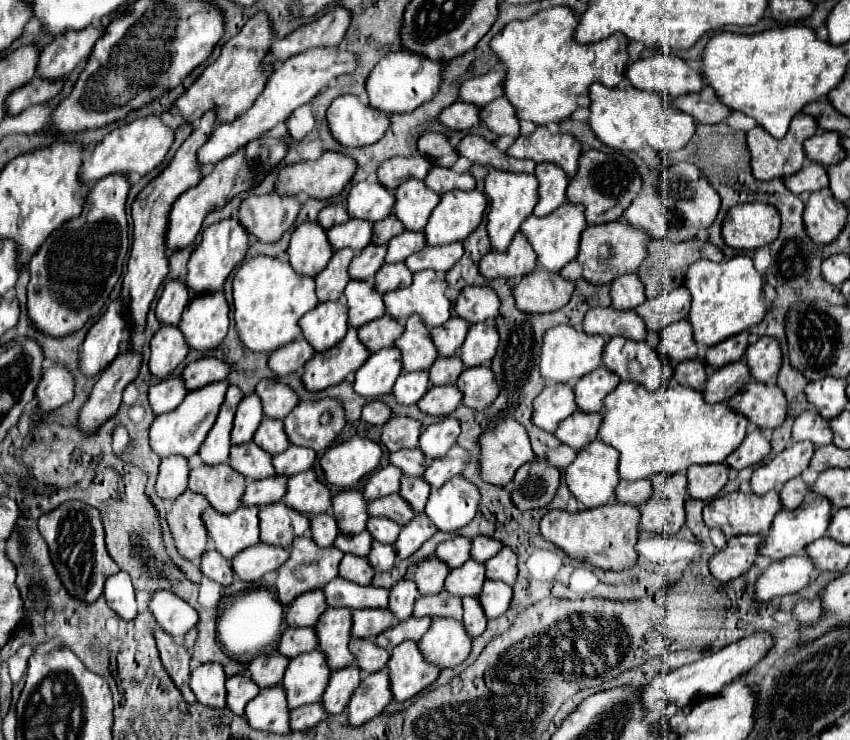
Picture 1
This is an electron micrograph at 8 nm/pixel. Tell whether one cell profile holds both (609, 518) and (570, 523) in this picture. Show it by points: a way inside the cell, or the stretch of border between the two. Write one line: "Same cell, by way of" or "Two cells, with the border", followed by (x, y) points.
Same cell, by way of (597, 527)

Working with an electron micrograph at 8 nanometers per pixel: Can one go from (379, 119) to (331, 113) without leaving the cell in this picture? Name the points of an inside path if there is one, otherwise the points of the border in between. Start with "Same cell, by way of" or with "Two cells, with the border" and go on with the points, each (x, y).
Same cell, by way of (341, 123)

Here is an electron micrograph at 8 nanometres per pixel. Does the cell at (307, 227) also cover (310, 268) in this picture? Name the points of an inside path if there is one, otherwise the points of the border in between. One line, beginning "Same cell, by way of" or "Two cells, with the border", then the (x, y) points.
Same cell, by way of (316, 246)

